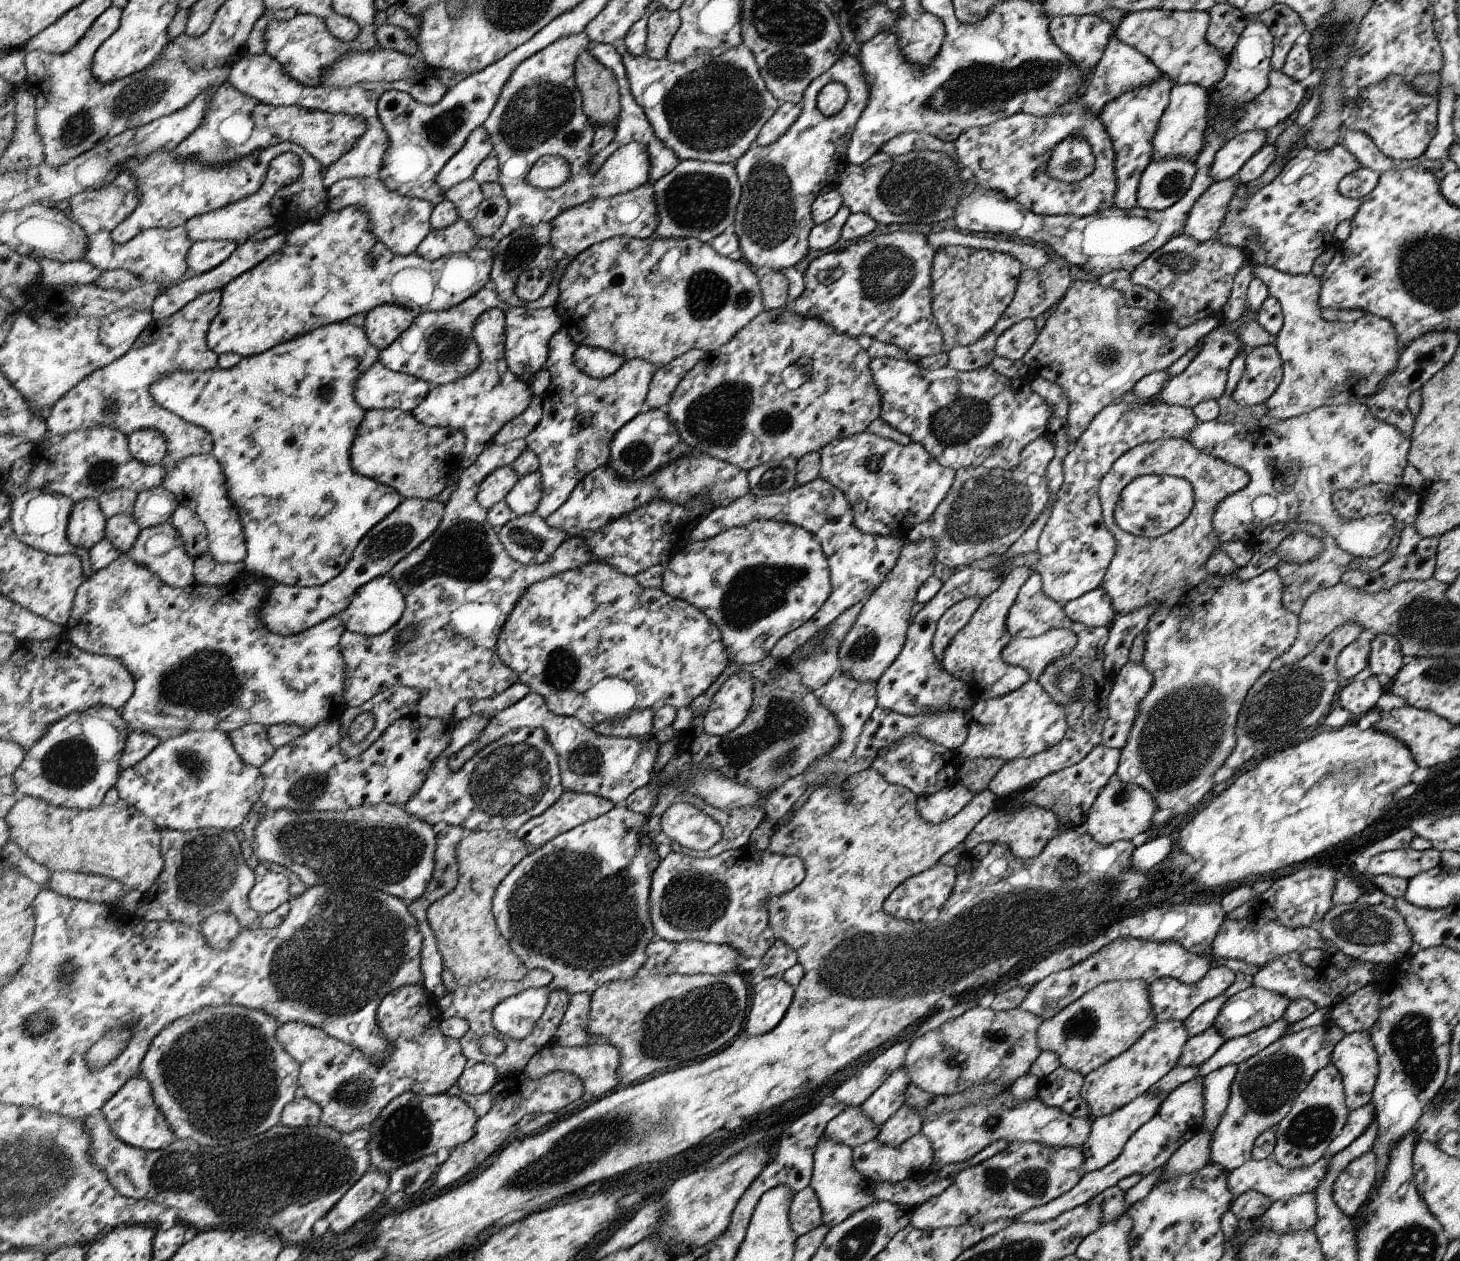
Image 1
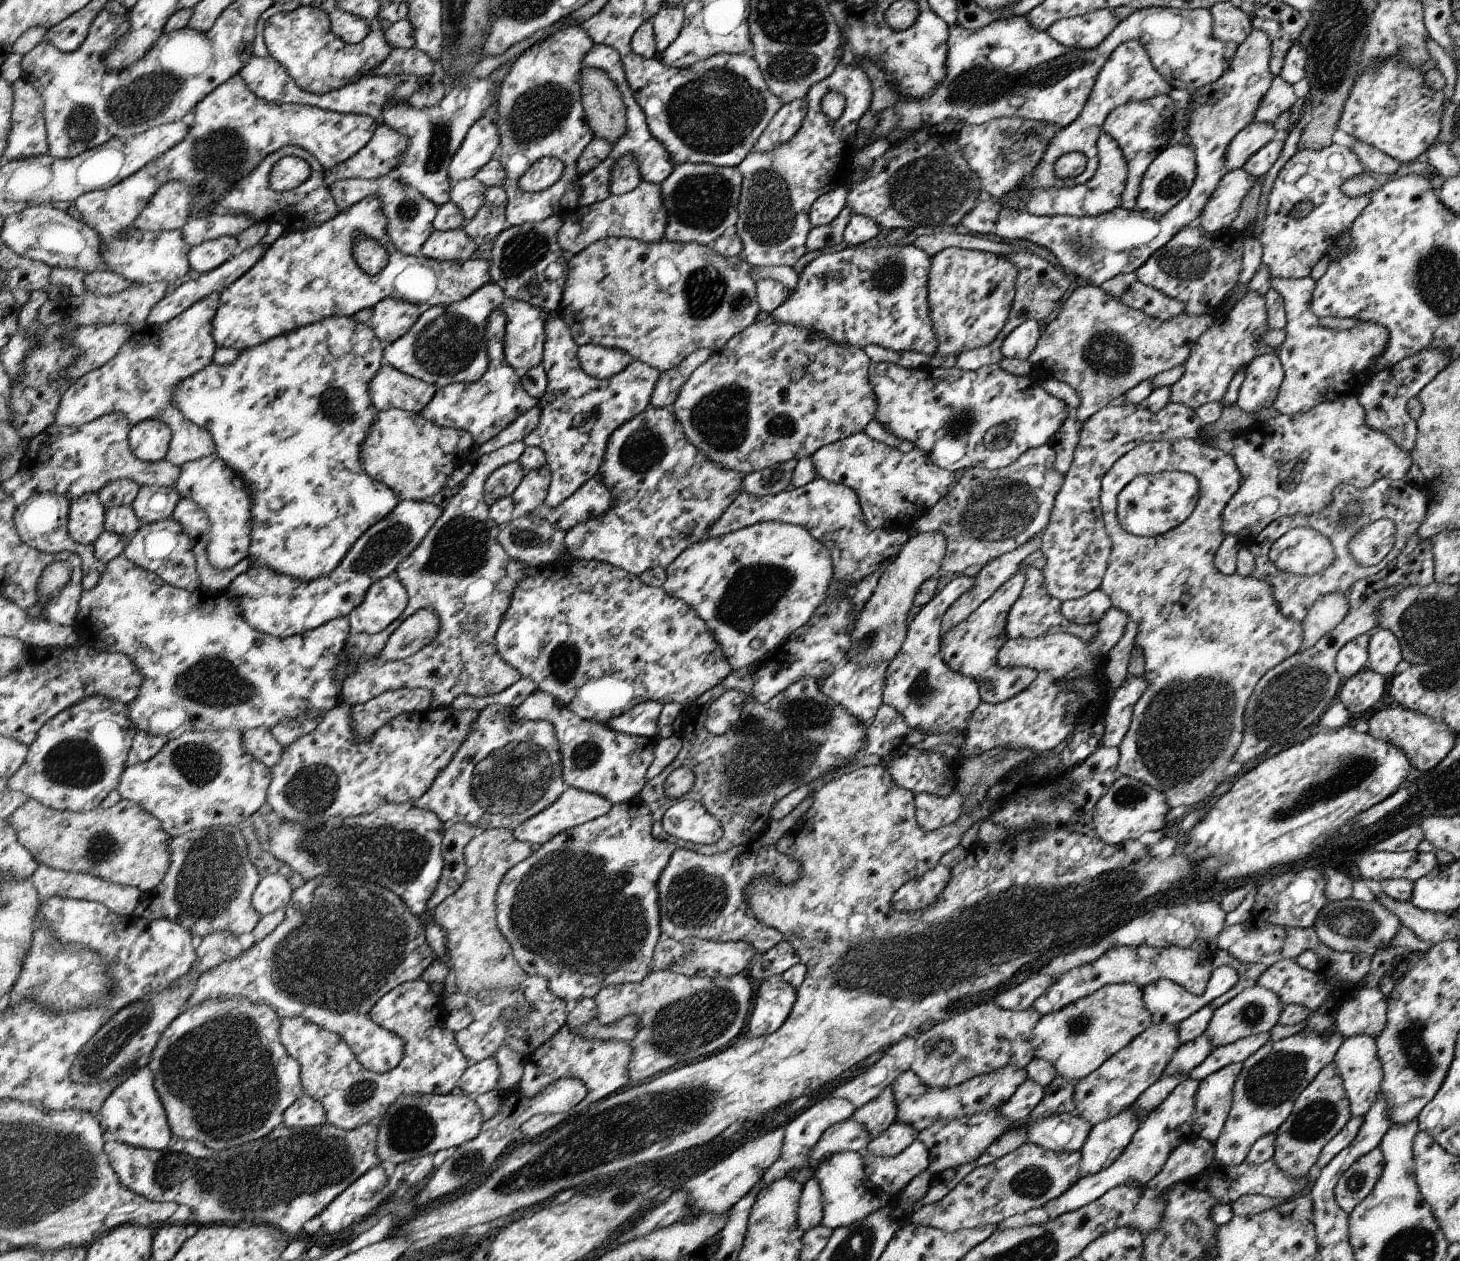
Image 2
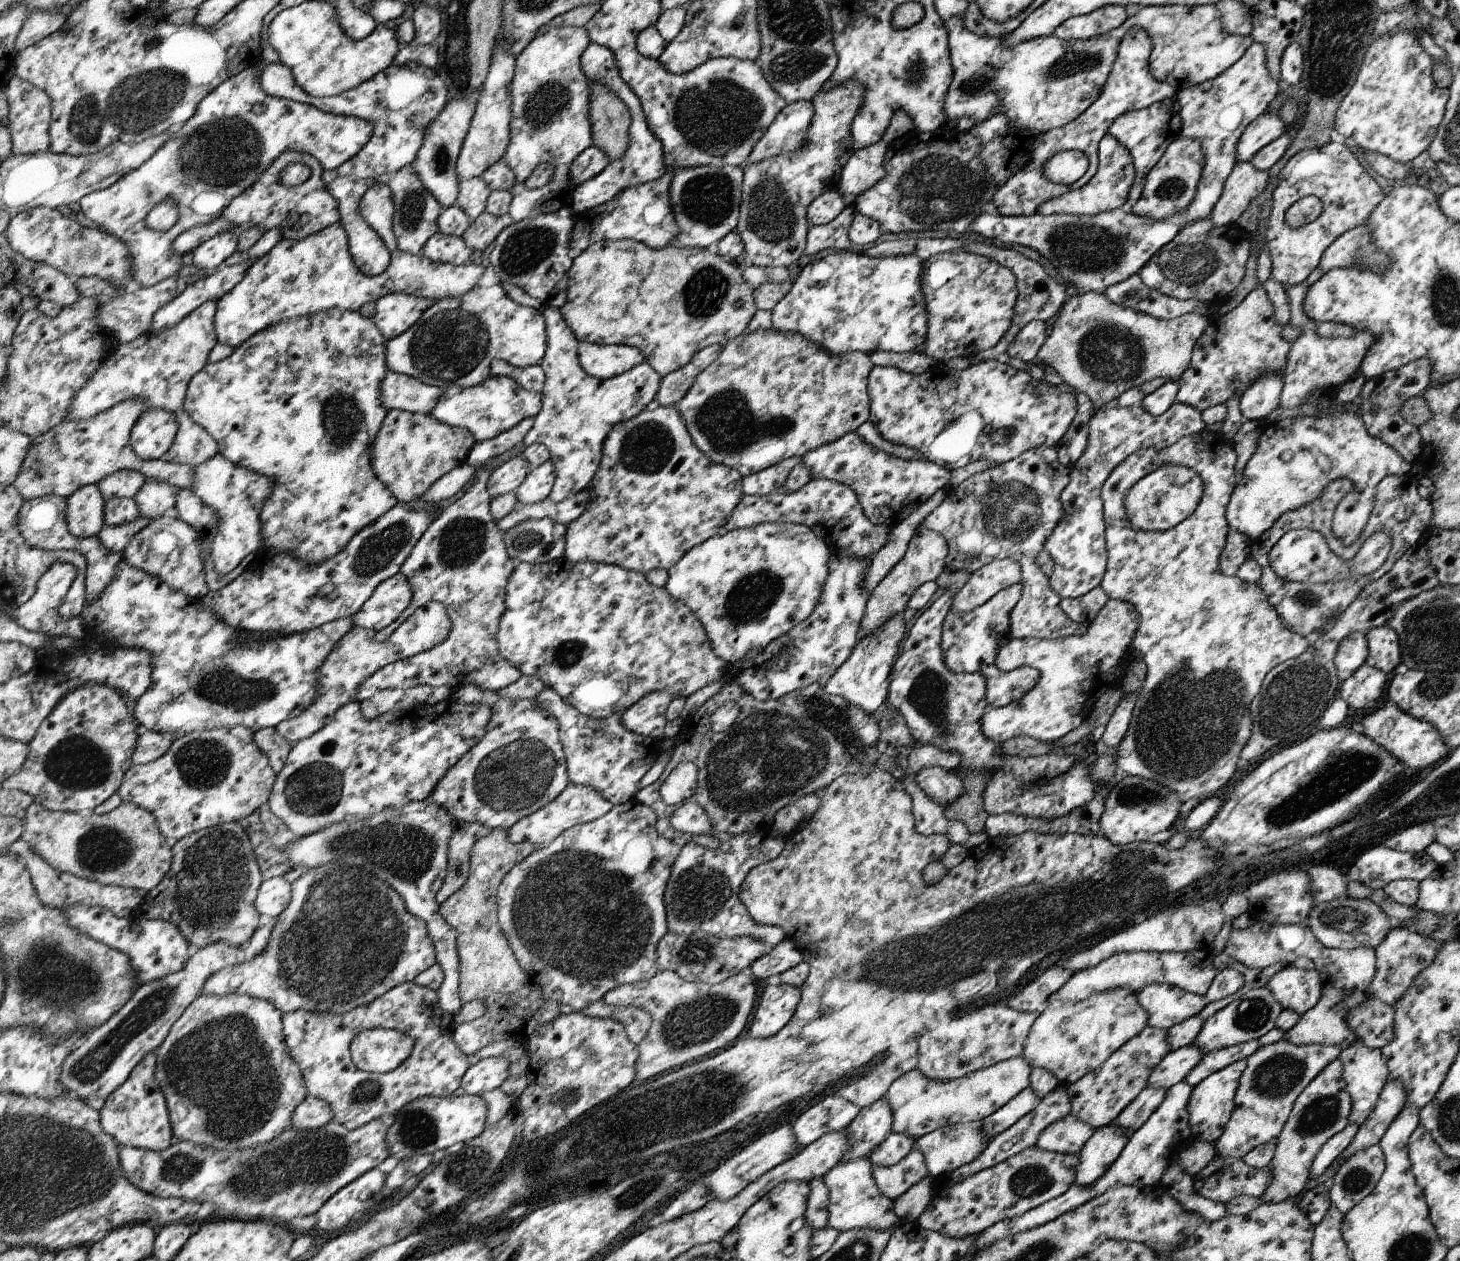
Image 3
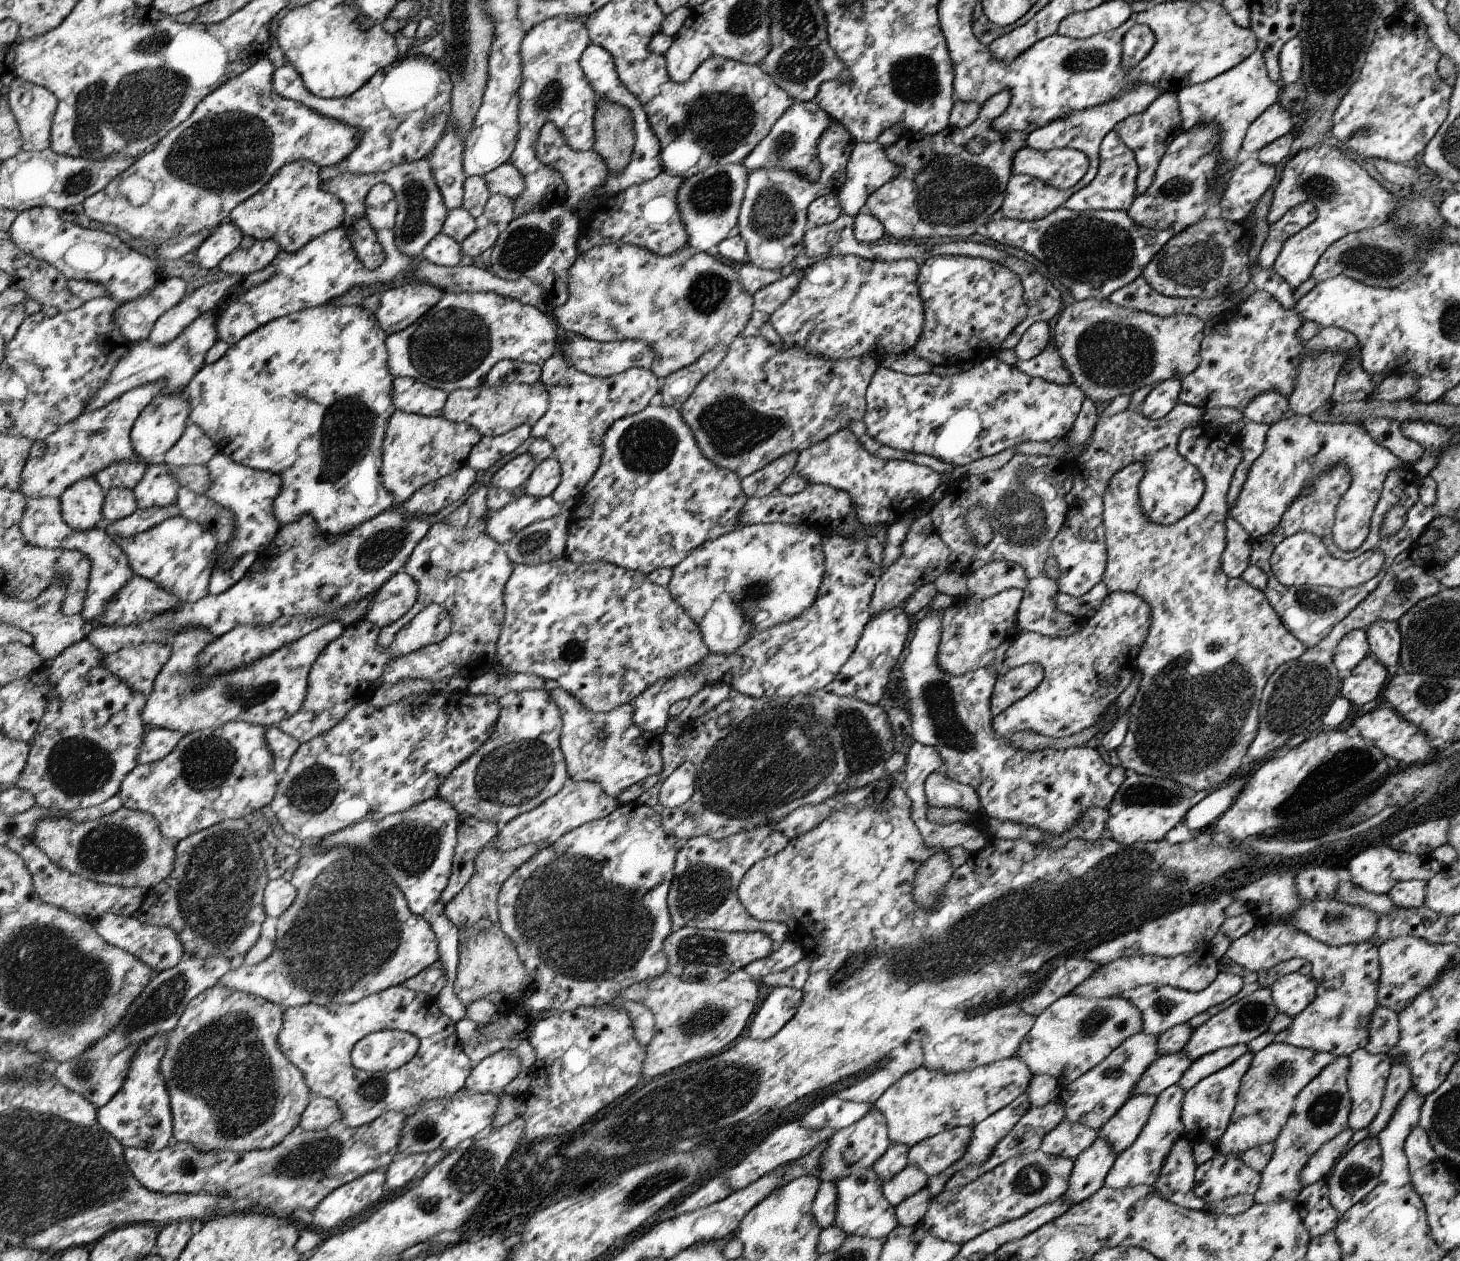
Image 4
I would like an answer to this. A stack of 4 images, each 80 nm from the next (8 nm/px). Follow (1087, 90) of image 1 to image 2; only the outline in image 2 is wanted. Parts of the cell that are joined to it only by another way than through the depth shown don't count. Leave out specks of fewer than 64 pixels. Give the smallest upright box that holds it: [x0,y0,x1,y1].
[1023,39,1171,191]

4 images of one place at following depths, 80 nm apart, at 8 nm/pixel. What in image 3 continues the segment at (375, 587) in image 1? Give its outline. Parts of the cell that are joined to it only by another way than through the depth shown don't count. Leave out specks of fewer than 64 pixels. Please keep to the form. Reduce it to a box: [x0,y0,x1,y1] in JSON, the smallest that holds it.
[352,573,413,632]

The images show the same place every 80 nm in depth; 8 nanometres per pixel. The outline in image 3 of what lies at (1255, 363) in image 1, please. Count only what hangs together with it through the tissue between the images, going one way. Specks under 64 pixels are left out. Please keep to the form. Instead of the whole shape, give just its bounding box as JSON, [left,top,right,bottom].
[1240,374,1283,423]

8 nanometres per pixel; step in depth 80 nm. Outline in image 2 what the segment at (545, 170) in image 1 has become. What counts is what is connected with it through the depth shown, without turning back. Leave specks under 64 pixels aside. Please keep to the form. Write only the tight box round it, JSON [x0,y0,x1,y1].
[521,157,565,191]

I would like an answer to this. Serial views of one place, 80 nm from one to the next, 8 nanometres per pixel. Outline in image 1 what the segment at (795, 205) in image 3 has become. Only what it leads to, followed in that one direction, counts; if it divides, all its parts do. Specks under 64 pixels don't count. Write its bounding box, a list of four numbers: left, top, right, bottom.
[733,54,870,271]

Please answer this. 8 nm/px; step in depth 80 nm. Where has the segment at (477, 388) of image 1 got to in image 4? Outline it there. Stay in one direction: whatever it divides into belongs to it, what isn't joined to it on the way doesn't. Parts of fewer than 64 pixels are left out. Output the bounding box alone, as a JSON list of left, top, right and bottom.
[442,383,549,437]

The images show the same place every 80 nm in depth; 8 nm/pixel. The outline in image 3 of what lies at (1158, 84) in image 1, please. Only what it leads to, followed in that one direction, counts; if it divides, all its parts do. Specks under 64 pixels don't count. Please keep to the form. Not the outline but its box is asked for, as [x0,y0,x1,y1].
[1109,97,1182,211]

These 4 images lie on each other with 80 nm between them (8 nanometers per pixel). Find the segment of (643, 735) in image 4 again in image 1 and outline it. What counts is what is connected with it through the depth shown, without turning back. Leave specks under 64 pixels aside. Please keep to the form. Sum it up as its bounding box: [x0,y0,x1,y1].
[450,692,661,805]

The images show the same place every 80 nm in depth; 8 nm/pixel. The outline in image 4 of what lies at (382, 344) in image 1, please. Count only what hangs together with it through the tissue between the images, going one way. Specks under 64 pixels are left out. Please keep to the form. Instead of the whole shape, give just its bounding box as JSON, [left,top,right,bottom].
[378,282,442,336]

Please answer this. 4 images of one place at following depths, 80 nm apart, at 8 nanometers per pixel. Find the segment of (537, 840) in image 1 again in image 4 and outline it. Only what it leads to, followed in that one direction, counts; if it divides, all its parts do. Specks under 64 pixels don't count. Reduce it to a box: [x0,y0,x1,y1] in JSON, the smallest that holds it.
[493,780,620,850]

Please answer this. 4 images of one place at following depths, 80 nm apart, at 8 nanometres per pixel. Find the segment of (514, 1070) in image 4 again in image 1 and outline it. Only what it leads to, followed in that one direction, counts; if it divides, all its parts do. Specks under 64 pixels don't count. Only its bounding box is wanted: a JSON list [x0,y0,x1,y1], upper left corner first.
[456,1062,497,1094]

